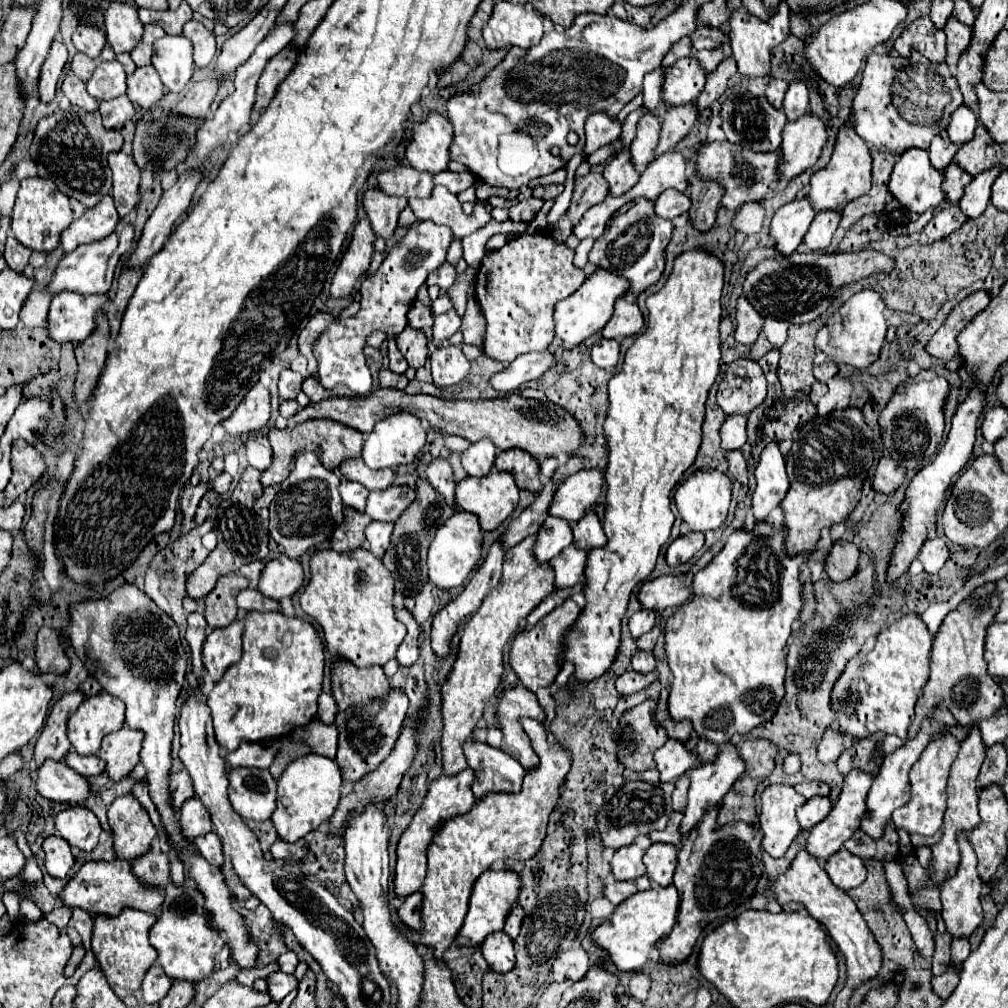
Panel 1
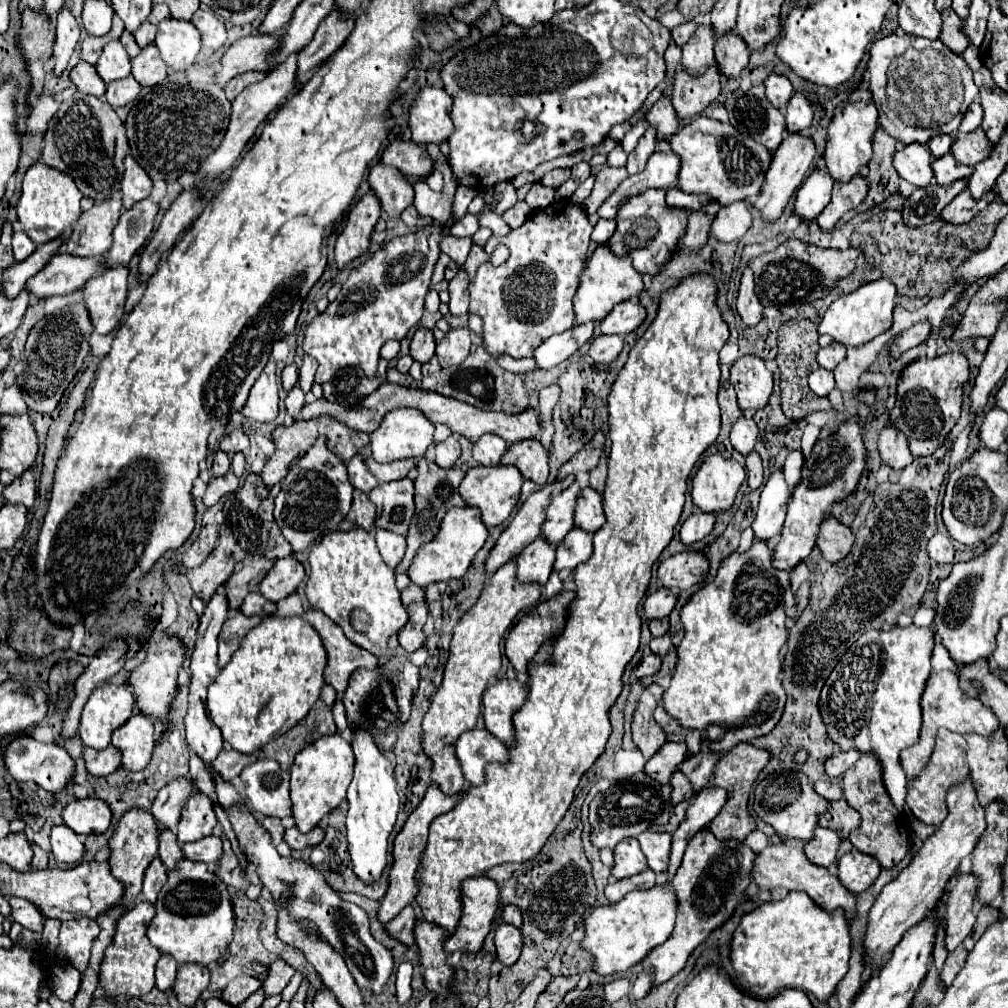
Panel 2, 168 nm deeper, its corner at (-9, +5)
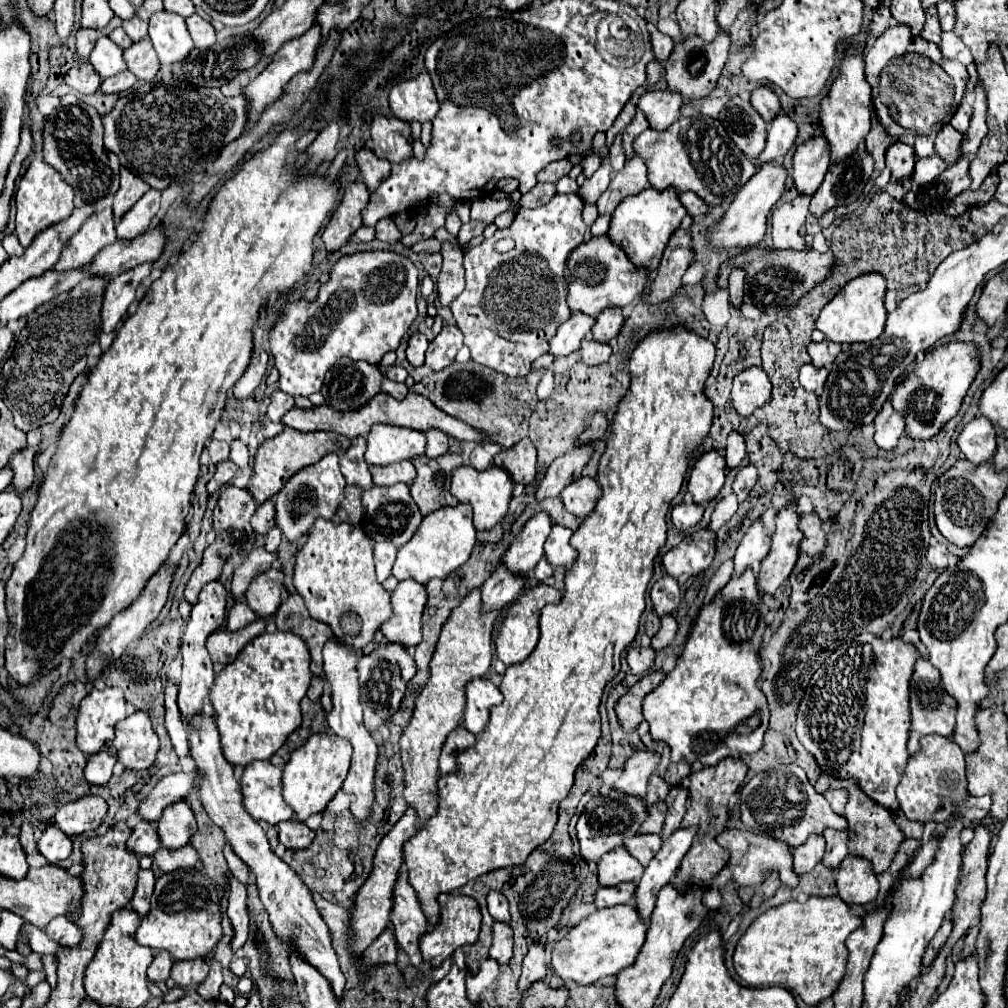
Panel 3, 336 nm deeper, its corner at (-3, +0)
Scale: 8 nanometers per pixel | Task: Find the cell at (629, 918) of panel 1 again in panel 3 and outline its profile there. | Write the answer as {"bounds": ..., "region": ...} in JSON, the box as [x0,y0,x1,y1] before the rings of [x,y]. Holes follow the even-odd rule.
{"bounds":[552,903,648,985],"region":[[[622,903],[606,909],[596,909],[554,945],[552,967],[562,979],[572,979],[578,985],[592,985],[606,975],[616,975],[630,967],[646,941],[646,931],[648,921],[640,917],[634,905]]]}

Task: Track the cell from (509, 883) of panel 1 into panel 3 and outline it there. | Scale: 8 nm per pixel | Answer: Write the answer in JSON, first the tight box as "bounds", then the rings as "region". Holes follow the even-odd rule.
{"bounds":[420,893,482,967],"region":[[[440,893],[438,895],[438,903],[440,903],[440,911],[442,911],[442,919],[440,923],[430,929],[422,939],[420,939],[420,951],[426,963],[430,963],[432,967],[440,967],[446,959],[450,959],[454,955],[454,951],[458,947],[464,945],[474,945],[478,941],[480,935],[480,925],[482,925],[482,915],[478,909],[478,901],[472,897],[466,897],[462,893]]]}

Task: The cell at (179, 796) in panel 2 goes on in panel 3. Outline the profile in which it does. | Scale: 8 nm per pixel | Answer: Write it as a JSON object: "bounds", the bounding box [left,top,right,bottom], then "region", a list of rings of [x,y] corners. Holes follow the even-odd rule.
{"bounds":[128,819,162,855],"region":[[[142,819],[134,827],[134,835],[130,835],[128,847],[138,855],[154,855],[162,847],[158,831],[156,831],[156,823]]]}

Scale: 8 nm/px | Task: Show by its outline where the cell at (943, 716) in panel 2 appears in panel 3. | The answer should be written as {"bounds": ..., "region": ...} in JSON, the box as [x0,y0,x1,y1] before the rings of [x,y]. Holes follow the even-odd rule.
{"bounds":[908,659,958,755],"region":[[[918,659],[912,681],[910,681],[910,711],[912,711],[912,727],[910,727],[910,739],[908,739],[908,753],[910,755],[916,755],[920,751],[920,737],[922,735],[938,733],[938,735],[950,737],[956,729],[958,703],[942,687],[938,669],[934,665],[930,665],[926,659]]]}

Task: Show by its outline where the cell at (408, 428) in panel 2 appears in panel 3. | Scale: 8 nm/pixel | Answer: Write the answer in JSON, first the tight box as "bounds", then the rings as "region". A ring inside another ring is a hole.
{"bounds":[366,423,426,465],"region":[[[376,423],[368,437],[366,463],[368,465],[390,465],[404,459],[414,459],[416,455],[424,455],[426,437],[422,431],[414,431],[408,427],[382,425]]]}

